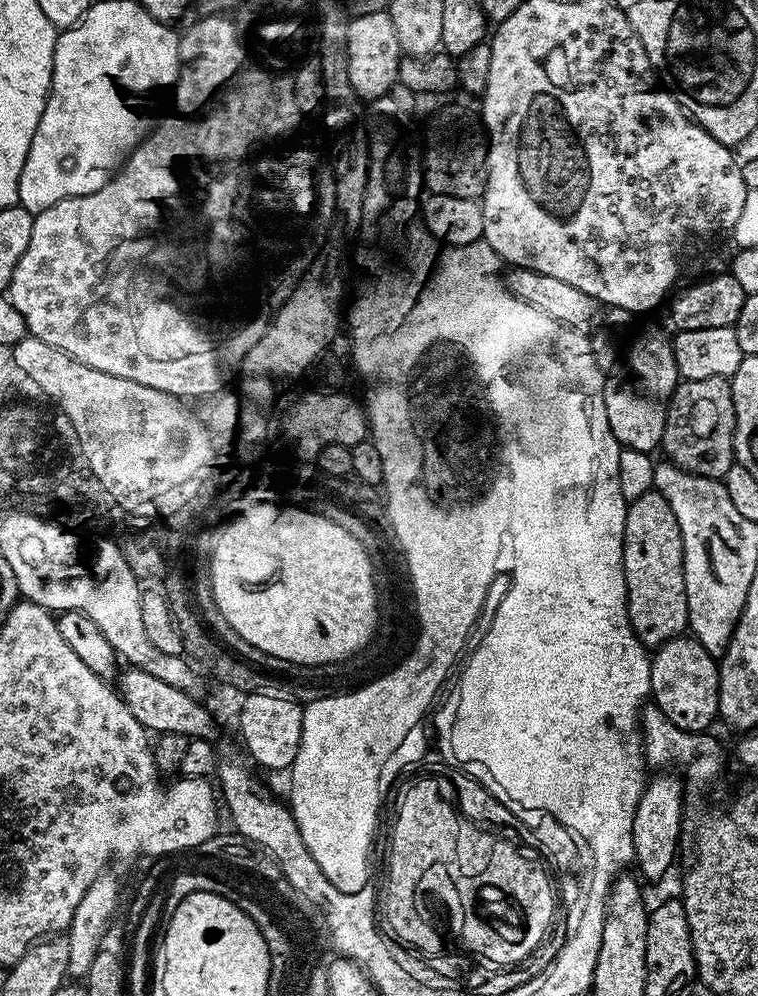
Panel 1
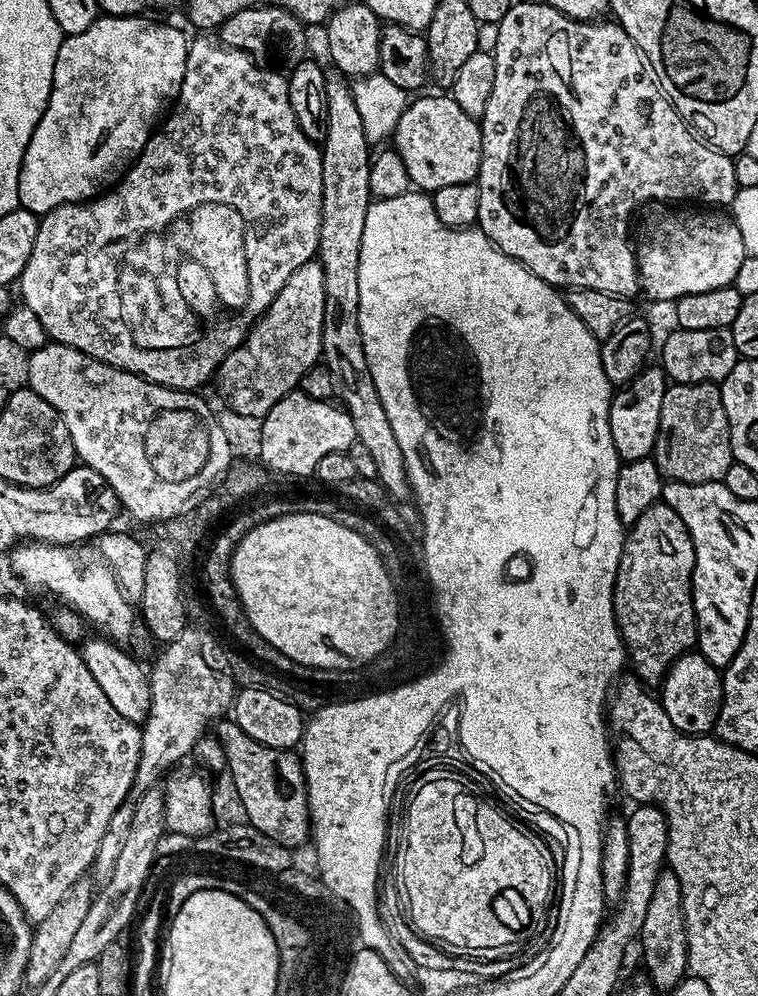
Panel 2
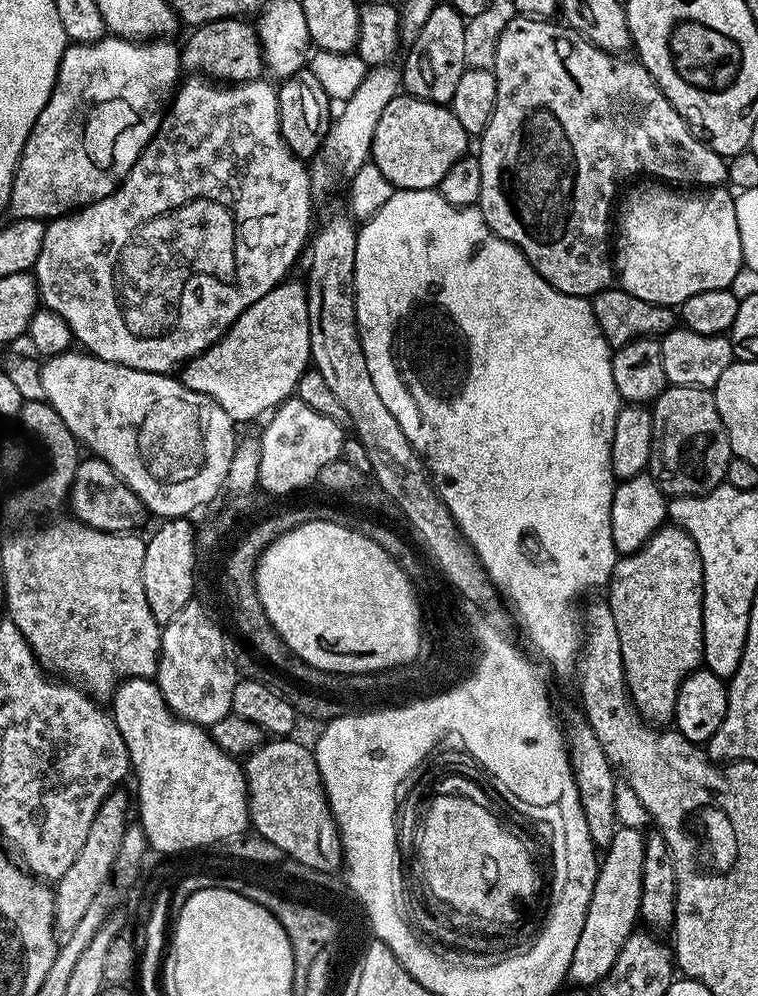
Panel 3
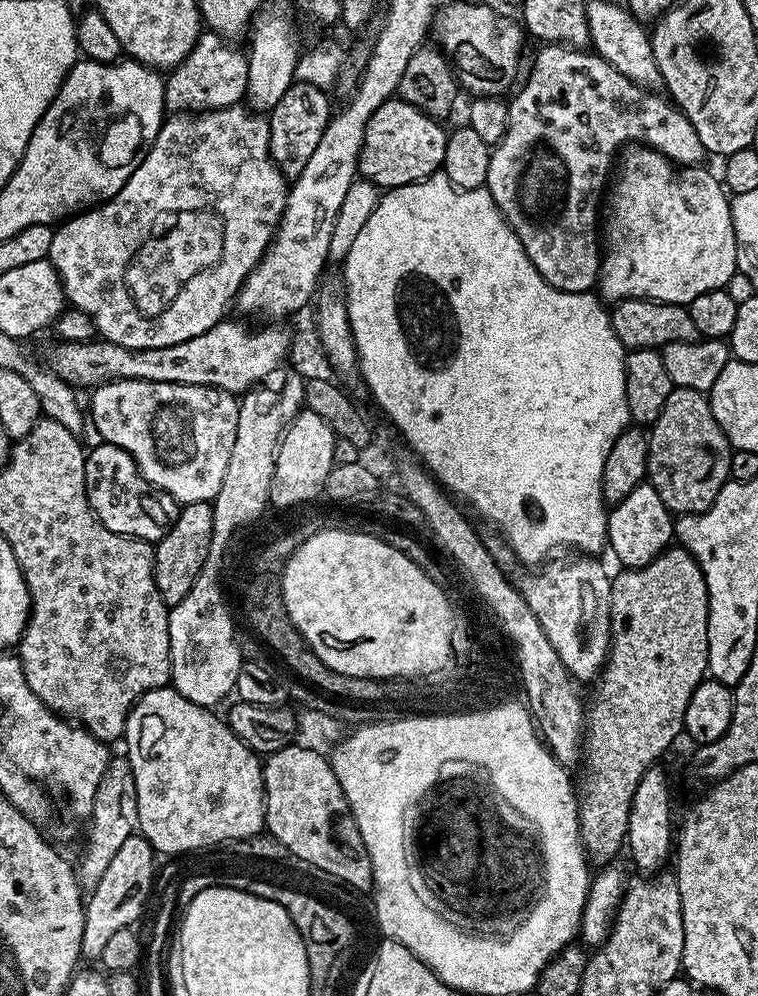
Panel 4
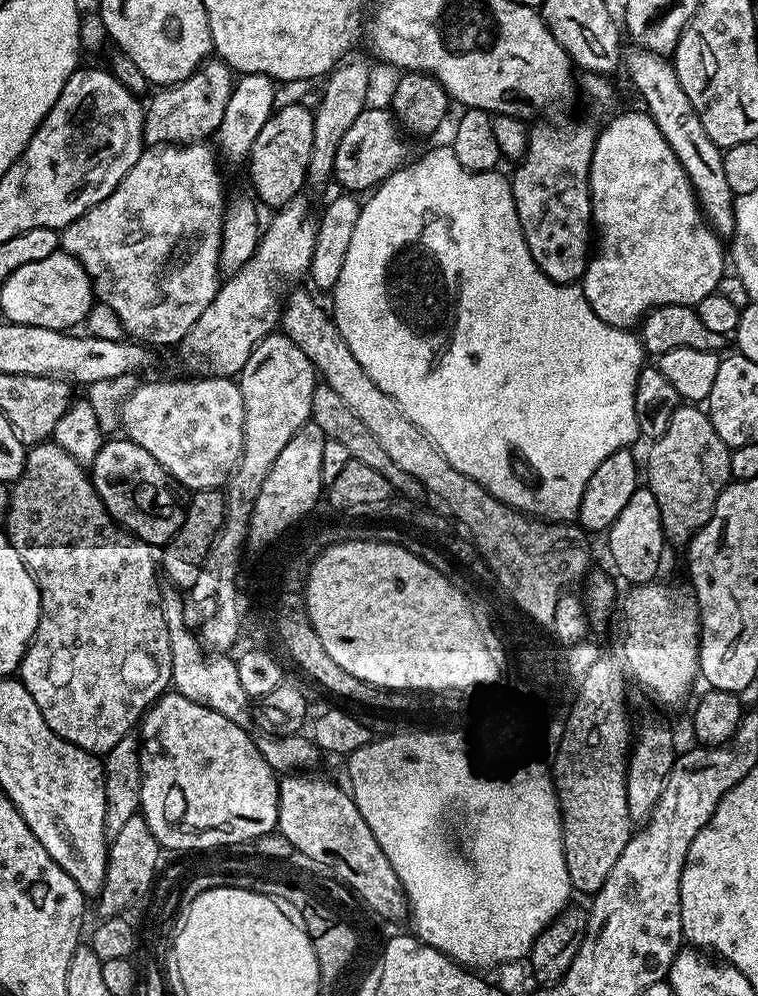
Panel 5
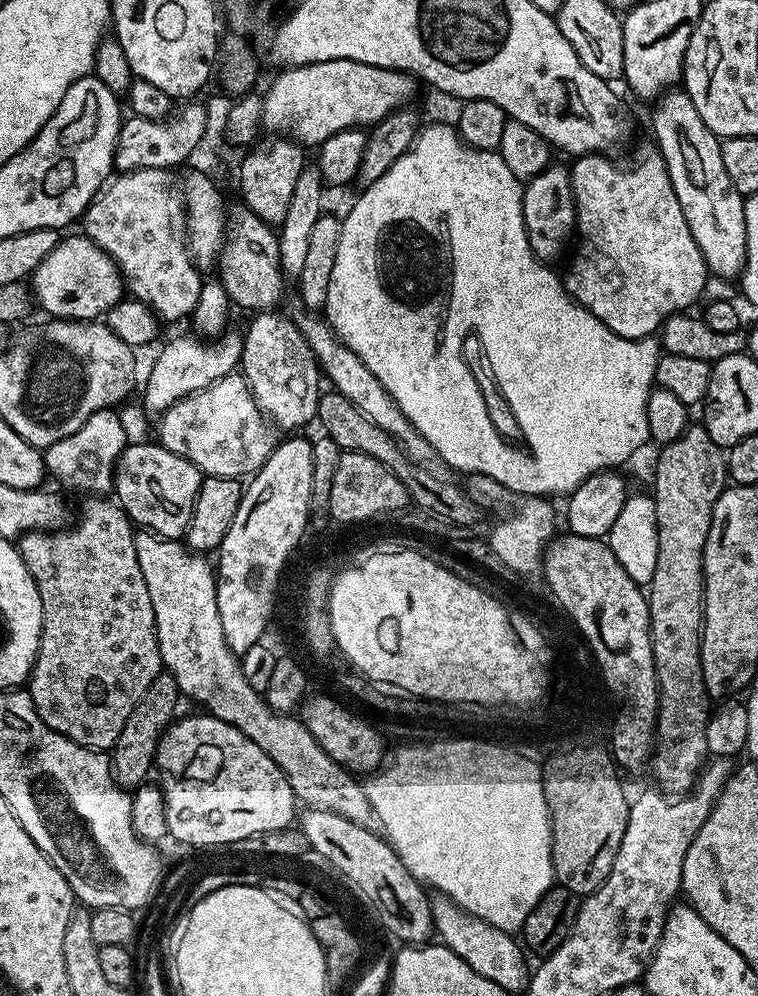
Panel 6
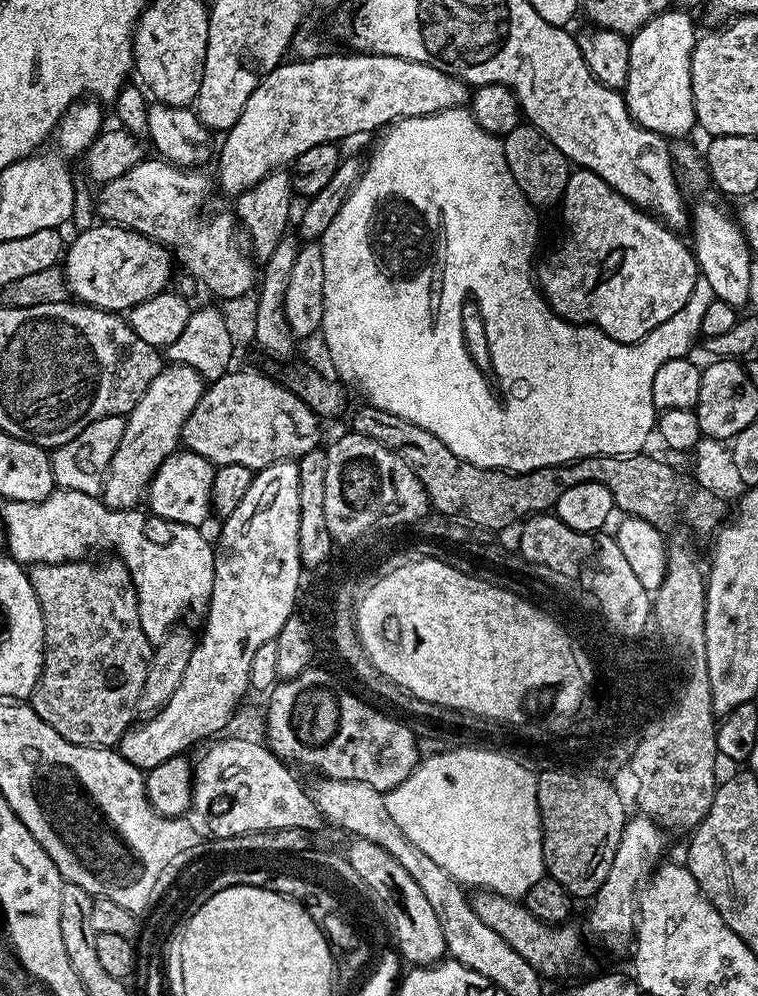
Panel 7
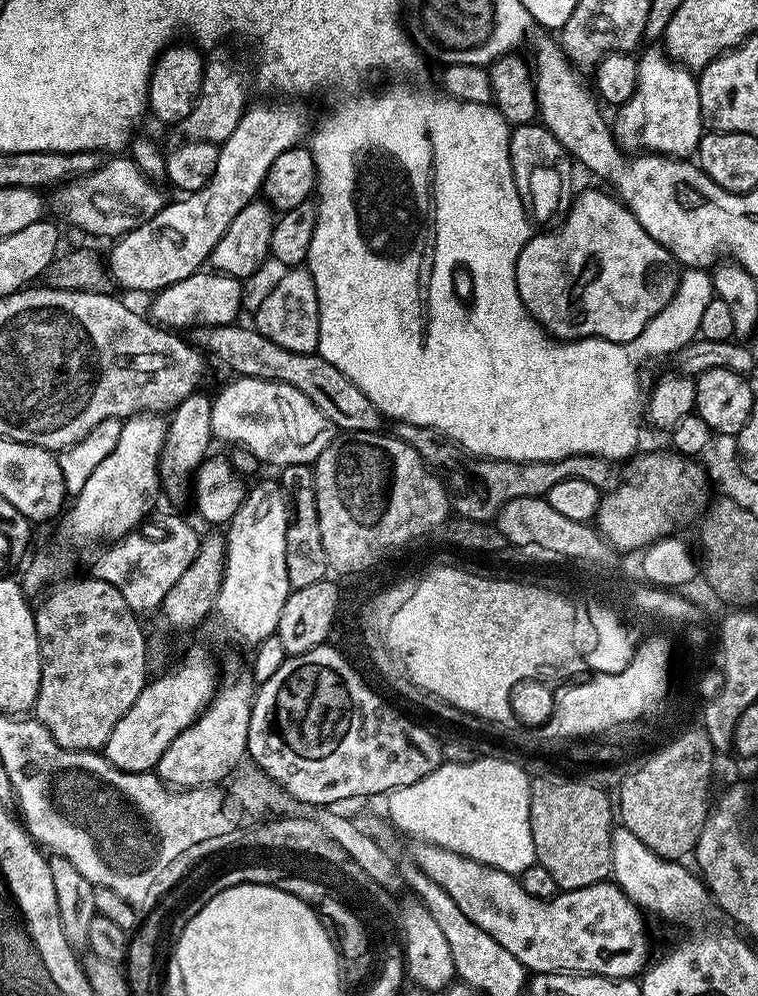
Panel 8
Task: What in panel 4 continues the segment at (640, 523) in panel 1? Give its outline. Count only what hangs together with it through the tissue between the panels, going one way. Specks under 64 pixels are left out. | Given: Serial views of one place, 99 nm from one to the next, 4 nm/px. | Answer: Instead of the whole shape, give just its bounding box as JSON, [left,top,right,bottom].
[578,546,708,866]

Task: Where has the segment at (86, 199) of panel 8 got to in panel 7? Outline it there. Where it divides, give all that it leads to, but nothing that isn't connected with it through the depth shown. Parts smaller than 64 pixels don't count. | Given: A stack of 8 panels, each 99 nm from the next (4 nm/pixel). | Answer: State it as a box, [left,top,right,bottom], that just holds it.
[96,158,258,301]

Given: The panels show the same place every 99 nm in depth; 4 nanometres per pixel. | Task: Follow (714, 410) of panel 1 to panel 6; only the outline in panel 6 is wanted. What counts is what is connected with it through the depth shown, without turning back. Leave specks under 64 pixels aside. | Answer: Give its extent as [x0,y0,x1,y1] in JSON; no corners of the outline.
[647,423,728,794]

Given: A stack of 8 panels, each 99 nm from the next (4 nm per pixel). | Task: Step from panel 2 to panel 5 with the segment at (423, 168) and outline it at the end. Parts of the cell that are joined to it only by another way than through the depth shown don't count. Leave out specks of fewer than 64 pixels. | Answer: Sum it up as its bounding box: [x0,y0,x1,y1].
[332,106,409,194]

